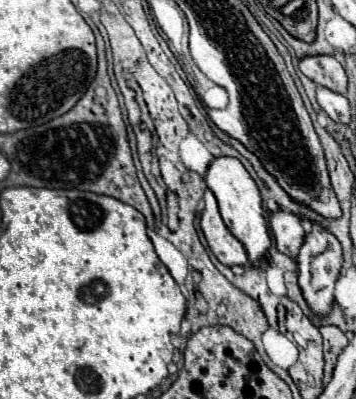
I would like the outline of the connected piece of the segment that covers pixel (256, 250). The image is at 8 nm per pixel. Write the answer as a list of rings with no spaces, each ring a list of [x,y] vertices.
[[[217,156],[215,160],[211,160],[203,178],[205,178],[207,188],[217,198],[223,222],[233,232],[233,236],[241,240],[241,244],[247,250],[249,260],[253,264],[259,264],[259,258],[267,256],[267,250],[271,246],[271,238],[269,238],[267,224],[265,224],[265,218],[263,218],[261,194],[259,194],[259,188],[255,184],[255,180],[249,176],[245,166],[237,158],[231,158],[231,156]]]

